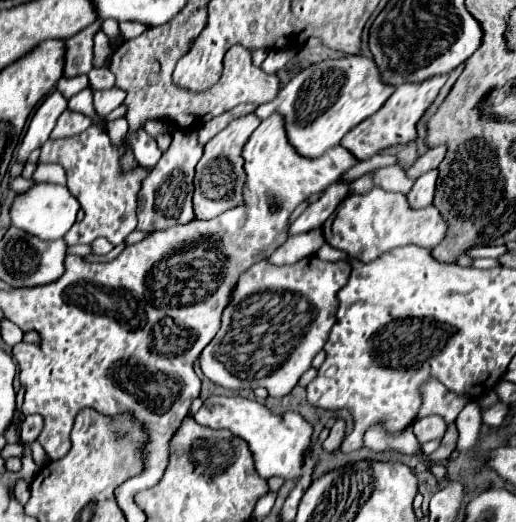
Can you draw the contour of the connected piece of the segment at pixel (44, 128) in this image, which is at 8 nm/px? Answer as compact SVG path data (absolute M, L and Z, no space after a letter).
M55 90L53 94L49 94L49 96L43 100L43 104L35 110L35 114L33 114L33 118L31 118L31 124L29 124L29 128L27 128L27 134L25 134L25 138L23 138L21 146L19 146L19 154L17 154L19 160L25 162L27 156L29 156L35 148L39 148L39 146L45 144L45 140L49 138L51 130L55 128L57 118L61 116L61 112L63 112L65 108L67 108L67 98L65 98L59 90Z

